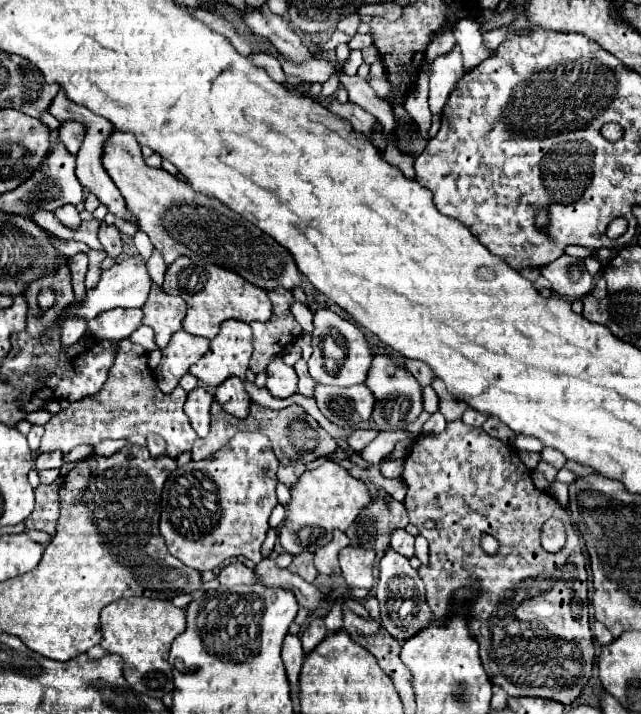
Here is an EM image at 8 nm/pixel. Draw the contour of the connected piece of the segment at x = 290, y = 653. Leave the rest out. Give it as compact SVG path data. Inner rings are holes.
M287 635L283 641L283 647L281 647L281 659L285 663L287 677L289 677L291 685L297 685L297 681L299 681L303 655L305 655L305 651L303 651L301 639L297 635Z

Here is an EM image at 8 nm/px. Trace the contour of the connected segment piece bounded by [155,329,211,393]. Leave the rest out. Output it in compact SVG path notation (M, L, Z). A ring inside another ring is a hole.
M177 331L169 345L161 351L163 359L159 367L155 369L155 377L159 383L159 389L163 393L171 393L177 385L179 379L189 371L193 363L197 363L203 353L209 349L209 339L199 339L197 335L187 335L187 331Z

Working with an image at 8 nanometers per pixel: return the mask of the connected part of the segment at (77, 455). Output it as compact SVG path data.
M79 445L69 455L65 455L65 461L79 461L79 459L87 459L93 455L95 455L95 449L91 445Z

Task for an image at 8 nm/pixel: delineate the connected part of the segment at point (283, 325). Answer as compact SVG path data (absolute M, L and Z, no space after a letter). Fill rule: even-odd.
M279 287L269 291L273 303L273 315L265 323L251 323L253 329L253 355L249 367L259 373L265 371L269 359L283 351L283 347L301 335L301 325L291 313L293 293Z

